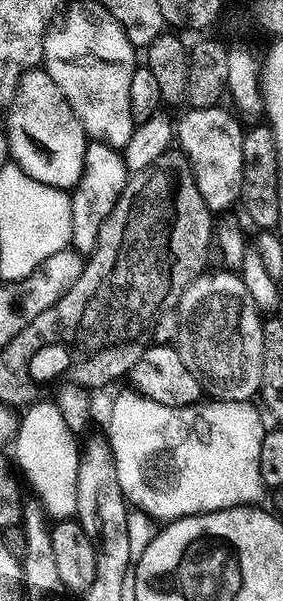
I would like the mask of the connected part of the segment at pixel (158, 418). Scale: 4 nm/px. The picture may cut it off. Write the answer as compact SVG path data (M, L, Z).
M134 389L126 390L111 403L105 434L113 449L117 481L132 508L143 509L148 506L147 502L151 502L155 506L150 508L151 518L159 521L164 515L164 520L170 521L184 519L187 515L204 515L210 511L250 507L264 502L261 441L265 434L265 426L263 427L264 416L254 402L211 399L189 403L184 407L174 407L147 399Z

